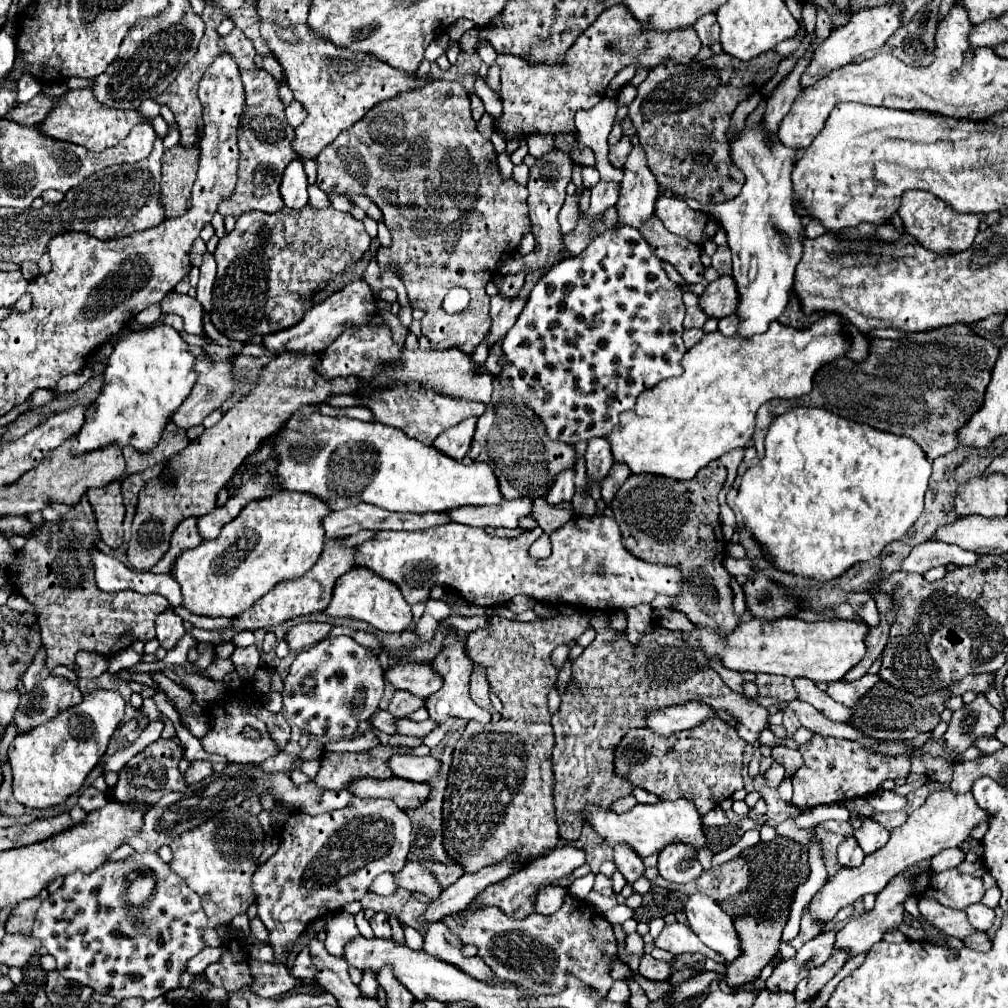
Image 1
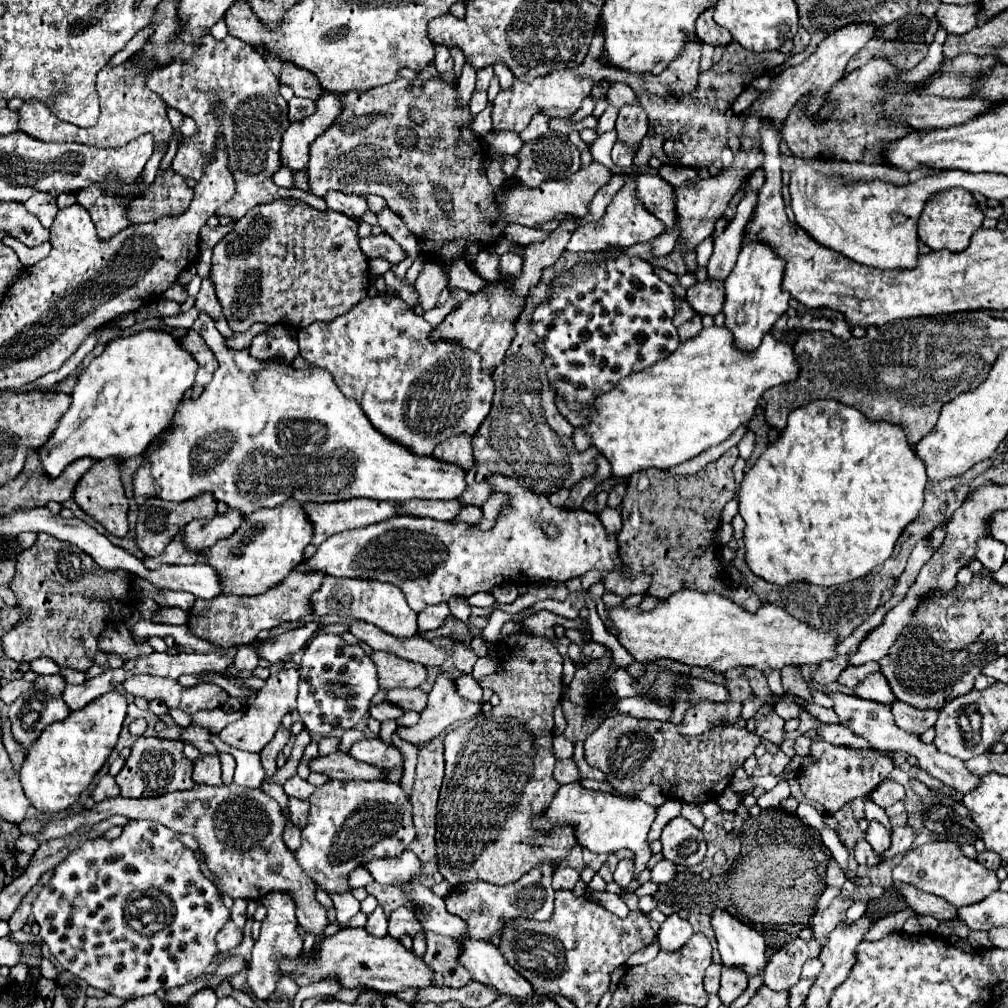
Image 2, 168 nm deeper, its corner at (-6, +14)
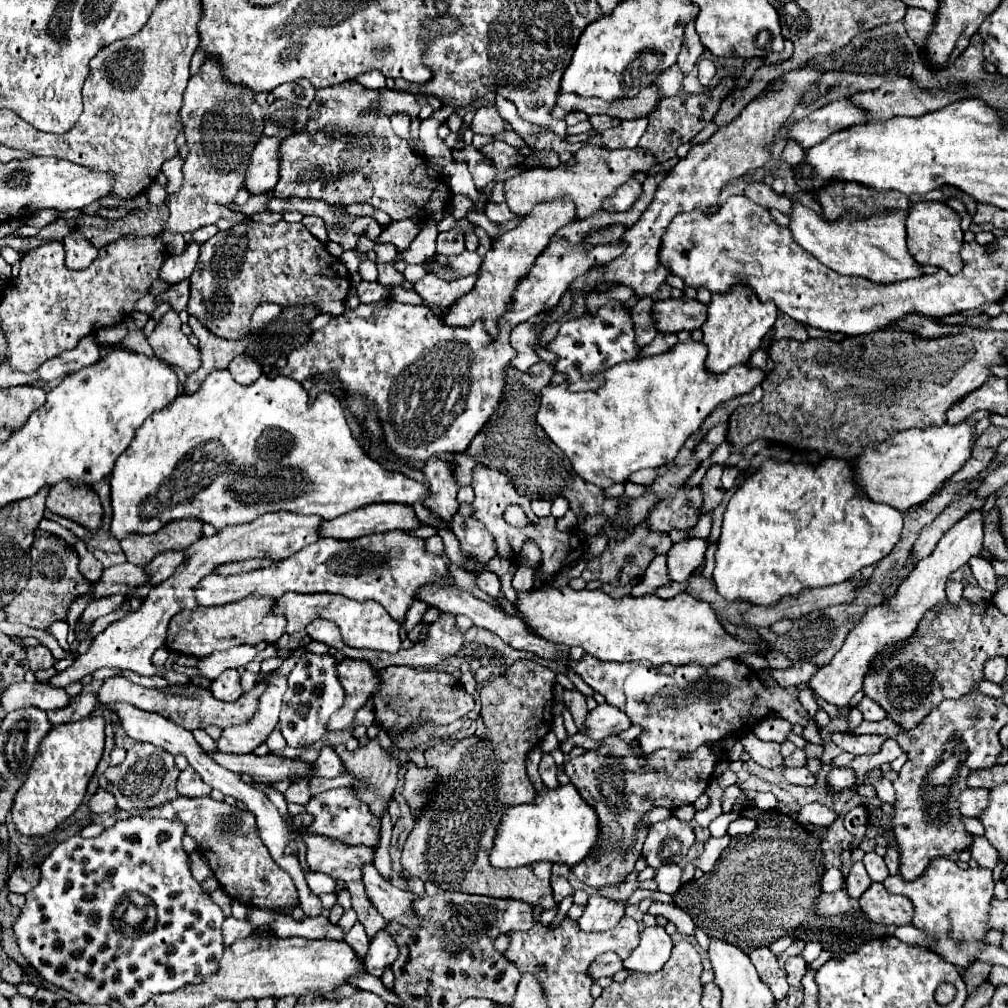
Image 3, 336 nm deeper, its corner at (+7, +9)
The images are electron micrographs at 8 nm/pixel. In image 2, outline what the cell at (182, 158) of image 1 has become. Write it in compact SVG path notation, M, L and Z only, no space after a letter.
M171 166L167 170L159 170L157 178L149 188L131 204L129 218L139 222L153 222L161 216L181 214L189 208L193 200L193 190L187 186L187 178L175 174Z

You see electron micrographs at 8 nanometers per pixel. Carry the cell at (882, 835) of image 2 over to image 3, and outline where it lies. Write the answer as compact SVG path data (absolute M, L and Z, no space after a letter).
M872 851L872 853L866 853L862 861L864 861L864 867L866 867L868 877L870 877L872 881L882 883L882 881L888 877L888 869L886 869L884 859L882 859L880 855L876 855L874 851Z

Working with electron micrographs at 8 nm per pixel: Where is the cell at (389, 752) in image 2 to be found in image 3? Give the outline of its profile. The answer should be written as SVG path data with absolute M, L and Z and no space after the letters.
M328 745L320 749L320 755L316 757L316 761L312 765L316 765L316 773L312 773L312 777L338 777L344 773L342 761Z

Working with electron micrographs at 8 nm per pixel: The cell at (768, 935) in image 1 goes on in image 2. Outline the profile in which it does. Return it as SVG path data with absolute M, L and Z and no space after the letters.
M723 968L721 970L721 988L719 988L719 998L725 1006L729 1006L735 998L739 998L747 990L749 978L741 968Z

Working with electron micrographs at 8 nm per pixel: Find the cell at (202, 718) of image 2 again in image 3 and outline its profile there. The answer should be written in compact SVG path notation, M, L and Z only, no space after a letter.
M236 669L224 671L220 677L216 677L212 681L210 691L220 701L236 701L242 695L242 685L240 685L238 671Z

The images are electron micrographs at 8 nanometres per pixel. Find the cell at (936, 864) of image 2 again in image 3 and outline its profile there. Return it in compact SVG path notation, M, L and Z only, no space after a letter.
M940 857L934 859L918 879L906 881L900 875L894 875L884 881L884 887L888 893L900 893L912 901L912 925L938 939L930 945L930 951L944 957L944 961L958 967L968 967L978 959L984 945L988 945L988 909L994 887L992 869L960 869L954 861Z

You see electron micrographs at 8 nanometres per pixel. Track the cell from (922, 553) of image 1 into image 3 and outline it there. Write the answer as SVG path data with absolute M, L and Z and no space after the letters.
M972 557L972 559L970 559L970 567L972 567L972 573L974 573L974 577L976 577L976 581L978 581L978 585L980 585L982 589L986 589L986 591L990 591L990 593L998 589L998 587L996 587L998 575L994 573L990 561L986 561L986 559L982 559L982 557Z

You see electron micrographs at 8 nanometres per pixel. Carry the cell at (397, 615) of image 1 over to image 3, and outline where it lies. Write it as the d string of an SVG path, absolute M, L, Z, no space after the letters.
M286 593L280 599L274 601L274 613L286 617L286 633L294 635L300 633L312 619L328 619L334 621L342 633L342 641L348 647L356 649L376 649L386 653L396 653L400 649L400 623L394 621L388 611L378 605L376 601L352 601L348 597L330 595L330 593L312 593L312 595L300 595L300 593Z

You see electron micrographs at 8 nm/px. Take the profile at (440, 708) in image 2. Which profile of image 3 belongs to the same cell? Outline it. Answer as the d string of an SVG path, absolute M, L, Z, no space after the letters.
M372 739L366 747L360 747L356 751L348 751L342 743L334 743L332 749L336 749L340 753L340 759L346 765L346 773L356 777L358 783L352 785L352 789L358 793L360 801L364 801L368 805L368 809L372 809L372 813L376 813L376 817L384 817L384 813L388 809L388 801L392 799L392 793L398 783L400 763L394 757L390 757L386 751L380 749L378 739Z

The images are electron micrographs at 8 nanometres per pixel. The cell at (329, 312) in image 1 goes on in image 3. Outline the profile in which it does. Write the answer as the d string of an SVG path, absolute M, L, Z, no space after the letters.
M238 355L230 361L228 371L232 373L232 377L240 383L240 385L250 385L252 381L256 381L262 375L262 367L248 355Z

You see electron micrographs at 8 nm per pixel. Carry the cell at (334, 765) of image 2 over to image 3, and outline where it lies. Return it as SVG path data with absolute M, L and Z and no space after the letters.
M214 751L210 753L212 761L216 761L218 765L222 765L224 769L238 773L238 775L248 775L252 777L254 783L272 783L278 779L286 779L290 773L296 773L300 777L306 777L310 771L308 763L302 763L300 759L286 759L286 757L278 757L278 755L264 755L258 757L254 753L248 755L228 755L228 753L220 753Z

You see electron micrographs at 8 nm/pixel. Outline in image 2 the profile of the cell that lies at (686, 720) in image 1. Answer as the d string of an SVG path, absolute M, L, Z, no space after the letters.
M633 696L633 698L623 698L617 700L615 708L619 714L629 714L635 718L647 718L647 720L669 720L673 714L673 708L661 708L661 704L653 704L649 696Z

